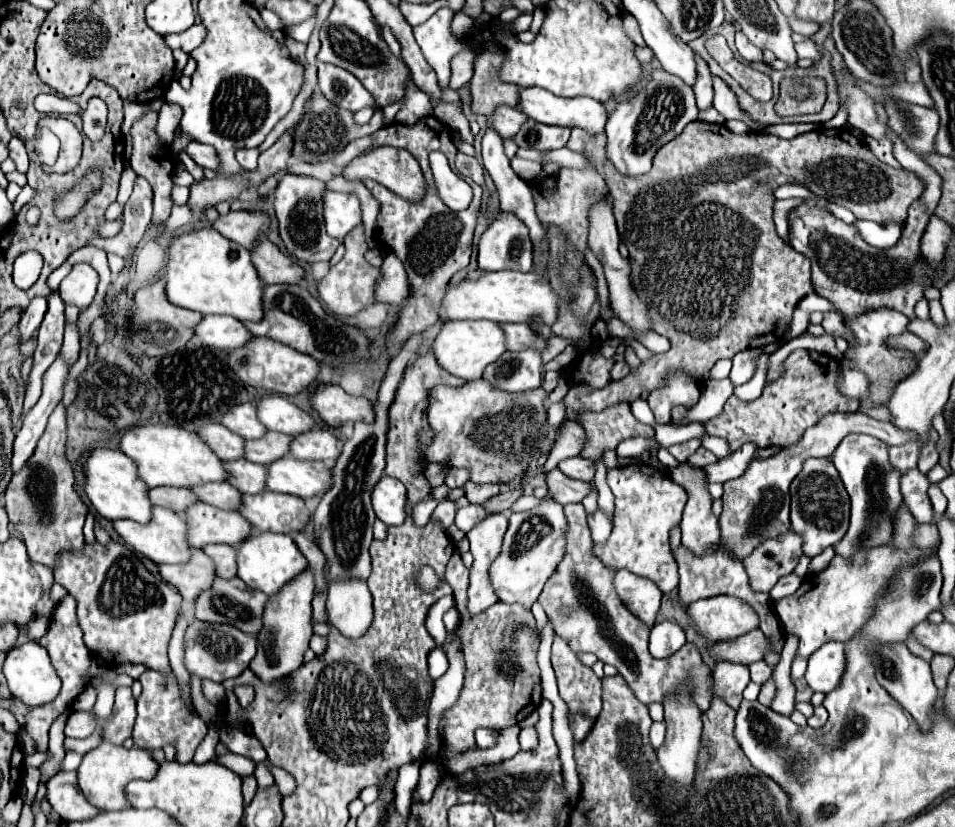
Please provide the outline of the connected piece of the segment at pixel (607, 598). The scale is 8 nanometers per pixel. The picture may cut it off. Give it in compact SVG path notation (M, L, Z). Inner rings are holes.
M567 505L565 515L569 519L569 529L565 535L567 553L537 599L557 635L567 639L575 653L595 653L603 663L613 665L641 703L663 701L665 695L675 691L681 681L687 681L689 677L695 689L695 703L701 711L707 711L711 703L711 669L701 661L699 649L693 643L685 643L679 653L673 653L667 659L655 659L647 649L647 625L623 605L613 589L611 579L615 571L607 569L599 557L591 553L593 539L583 505ZM561 605L573 607L569 617L561 617Z

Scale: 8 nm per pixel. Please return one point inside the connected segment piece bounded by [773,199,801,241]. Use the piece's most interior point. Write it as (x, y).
(781, 210)

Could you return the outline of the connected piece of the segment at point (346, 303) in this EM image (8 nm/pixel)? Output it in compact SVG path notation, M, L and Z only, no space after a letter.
M363 227L355 229L355 233L351 233L351 237L345 239L345 255L343 259L331 267L331 271L321 279L319 283L319 293L323 303L327 305L329 313L337 313L337 315L357 315L361 309L369 307L375 303L375 285L381 277L381 269L373 267L365 261L363 251L367 249L367 243L359 241L359 237L365 237Z

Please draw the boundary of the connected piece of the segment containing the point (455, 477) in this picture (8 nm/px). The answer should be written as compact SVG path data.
M453 469L453 471L447 475L447 479L445 479L445 483L447 483L451 489L463 487L467 481L469 481L469 469Z

